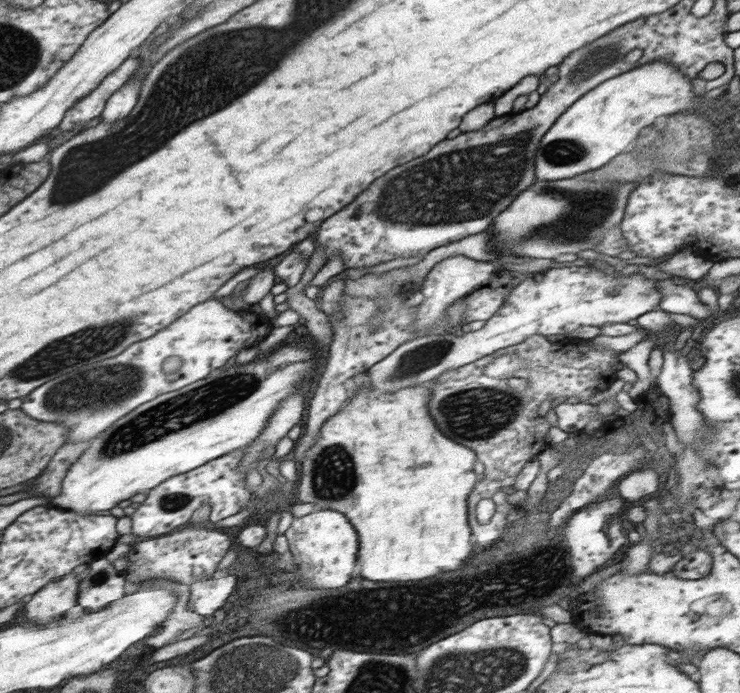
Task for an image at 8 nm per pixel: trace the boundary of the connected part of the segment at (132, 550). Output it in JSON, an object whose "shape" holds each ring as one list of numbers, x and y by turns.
{"shape":[[185,528,181,532,173,532,169,536,159,536,159,538,149,538,130,545,125,555,127,559,126,573,123,580,145,579,147,576,167,577,172,581,177,581,186,585,192,582,211,578,213,571,223,555,231,548,229,536,221,532,205,528,205,530,195,530,195,528]]}

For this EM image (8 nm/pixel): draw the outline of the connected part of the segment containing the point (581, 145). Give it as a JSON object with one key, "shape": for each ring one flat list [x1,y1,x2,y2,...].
{"shape":[[665,60,647,62,647,64,623,71,623,74,604,80,603,83,597,85,597,88,593,87,593,90,581,95,581,98,560,114,548,132,539,139,534,166,537,179,557,180,559,178,561,180,561,178,569,178,575,174,580,175,598,169,632,146,636,136,657,118,683,110,691,111,699,108,701,103,701,97,693,96,689,78,685,78,679,70,675,70]]}

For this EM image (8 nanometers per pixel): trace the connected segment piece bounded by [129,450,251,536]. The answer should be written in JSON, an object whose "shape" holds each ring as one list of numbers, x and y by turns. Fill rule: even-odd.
{"shape":[[241,450,229,451,227,455,213,459,202,467,193,468,193,471,173,476,171,479,157,484,157,487,153,487,151,491,146,493,147,498,139,503,139,506,135,508,135,512,129,515,131,519,131,534,135,536,159,536,159,534,167,534,167,532,175,530,177,526,185,524,189,520,189,516,192,516,193,512,195,512,195,508,207,506,210,509,208,522,217,522,222,518,227,518,227,516,239,512,241,507,244,507,247,503,251,494,244,483,245,475,236,472,236,467,241,462,241,455,243,455]]}

